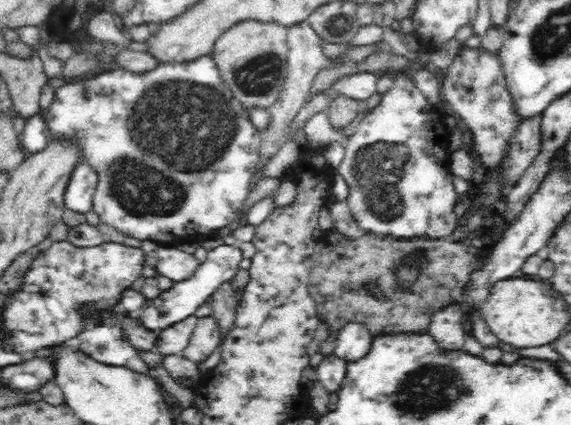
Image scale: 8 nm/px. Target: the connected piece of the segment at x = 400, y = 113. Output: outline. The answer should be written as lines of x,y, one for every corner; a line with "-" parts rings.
408,70
394,74
392,86
382,94
381,103
366,114
357,131
344,142
345,157
336,172
349,184
349,195
345,201
364,234
389,236
399,240
446,239
456,228
458,217
454,209
460,200
449,167
451,133
445,126
442,107
429,103
422,91
415,86
412,76
412,72

